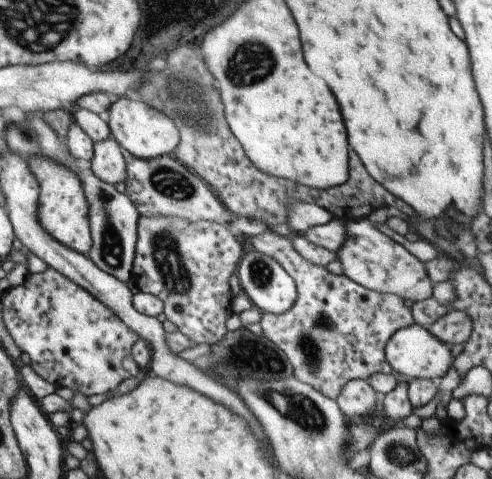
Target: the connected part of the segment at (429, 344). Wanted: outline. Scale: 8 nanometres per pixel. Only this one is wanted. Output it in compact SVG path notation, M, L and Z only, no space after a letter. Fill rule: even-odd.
M416 323L397 330L386 343L385 352L388 364L407 380L424 378L439 381L452 368L455 359L452 347L440 342L436 336L428 332L426 327Z

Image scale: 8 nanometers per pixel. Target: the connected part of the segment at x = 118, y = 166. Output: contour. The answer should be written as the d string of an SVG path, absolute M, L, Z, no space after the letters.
M115 140L93 142L94 156L91 160L91 171L94 176L108 184L120 184L126 180L126 161L122 150Z

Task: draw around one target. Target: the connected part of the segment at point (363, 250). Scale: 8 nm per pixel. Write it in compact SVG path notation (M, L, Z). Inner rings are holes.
M367 218L344 223L344 228L346 228L346 240L340 246L340 250L335 252L335 256L340 260L344 268L342 272L346 277L364 288L379 293L395 294L414 303L432 297L433 284L426 272L425 263L412 256L402 244L382 234Z

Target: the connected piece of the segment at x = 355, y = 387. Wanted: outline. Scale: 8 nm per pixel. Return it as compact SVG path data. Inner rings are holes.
M356 379L344 385L344 388L342 388L335 401L349 421L355 420L356 418L364 418L366 420L366 418L376 416L379 398L377 392L370 386L367 379Z

